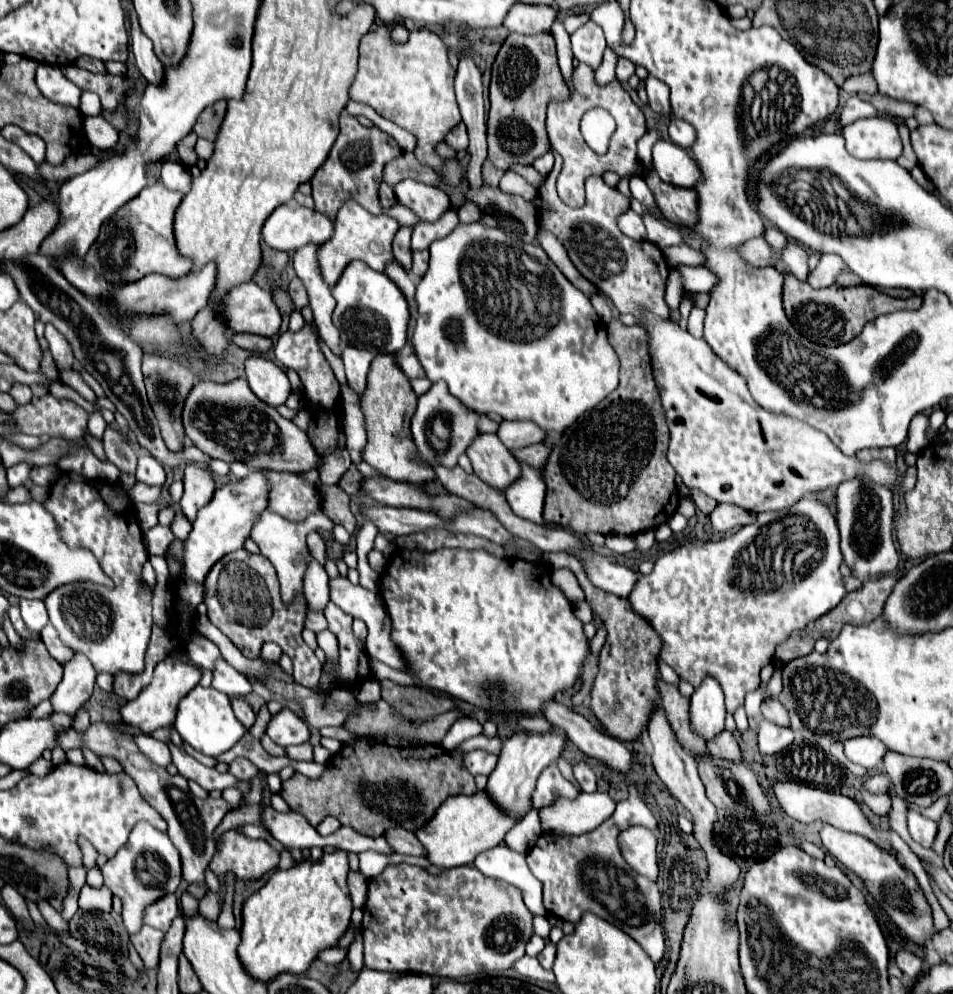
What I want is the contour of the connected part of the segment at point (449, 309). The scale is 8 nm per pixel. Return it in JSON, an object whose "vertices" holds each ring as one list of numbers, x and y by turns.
{"vertices":[[482,220,472,222,472,224,458,224,454,232,450,232,446,238,430,244,430,266,416,286,416,302,418,302,418,320,416,320,416,330,412,336,412,346,414,346,414,354,418,356,420,364,426,370,426,378,430,382,444,380,450,388,450,394,456,396,462,404,466,404,474,412,480,412,480,414,494,412,502,416,504,420,530,420,542,430,546,430,548,434,552,432,562,434,570,424,574,424,574,420,578,420,578,416,594,408,618,386,620,362,614,348,608,344,604,322,592,308,590,298,584,296,556,268,556,264,548,258,548,254,538,244,526,244,518,240,516,236,508,236,502,228,490,228]]}

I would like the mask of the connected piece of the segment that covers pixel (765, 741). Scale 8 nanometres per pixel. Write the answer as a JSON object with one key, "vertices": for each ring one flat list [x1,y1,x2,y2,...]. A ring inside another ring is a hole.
{"vertices":[[762,720,758,726,758,746,764,754,778,754,794,742,794,732,790,728,776,726,768,720]]}

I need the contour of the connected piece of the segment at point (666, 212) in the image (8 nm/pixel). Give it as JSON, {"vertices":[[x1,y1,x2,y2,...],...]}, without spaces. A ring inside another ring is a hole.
{"vertices":[[654,170,644,174,644,182,652,190,662,216,680,226,692,226,696,222,696,192,692,188,680,188,666,184]]}

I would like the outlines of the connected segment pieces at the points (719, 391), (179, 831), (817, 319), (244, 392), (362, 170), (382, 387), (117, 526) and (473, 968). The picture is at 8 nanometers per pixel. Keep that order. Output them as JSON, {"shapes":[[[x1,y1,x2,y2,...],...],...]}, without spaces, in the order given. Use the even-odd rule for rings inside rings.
{"shapes":[[[650,314,646,332,652,366,656,368,654,380,660,388,660,398,670,428,668,462,682,476,688,488,698,488,704,494,712,496,716,502,732,502,752,512,770,512,786,510,810,492,836,488,838,484,856,476,868,476,874,484,886,486,890,490,896,486,898,464,888,464,884,460,862,462,856,456,846,456,824,436,824,432,814,430,800,420,766,412,750,396,742,376,728,364,722,364,706,340,694,338,688,330,682,330,672,320,658,320]],[[106,722,90,724,88,730,84,730,84,732,78,732,74,728,62,730,62,732,58,732,58,746,62,750,90,748,98,756,114,756,122,764,124,772,136,782,142,798,150,806,154,806,168,822,168,826,170,826,168,836,174,842,174,846,180,850,180,856,182,856,182,878,186,882,204,882,204,870,214,856,212,832,222,822,224,814,230,810,230,806,222,798,200,800,200,798,192,796,190,790,186,788,184,776,180,776,180,774,170,776,166,768,146,760,146,756,142,756,142,752,138,752,138,746,136,746,132,734,126,734,120,728,106,724]],[[784,272,784,292,782,292,782,302,784,302,784,312,788,320,798,328,802,336,808,340,820,344,820,346,838,346,848,340,852,340,862,328,888,312,894,310,918,310,922,306,922,296,910,296,906,300,892,298,884,292,878,292,874,286,836,286,832,284,830,288,820,288,814,290,808,282,798,280,792,272]],[[236,378,224,384,200,380,190,390,182,420,186,436,194,442,194,446,224,462,240,460,252,470,274,468,294,472,306,472,320,464,320,456,310,444,308,434,288,418,280,416,276,408,254,396,246,378]],[[342,114,340,118,340,136,334,142,326,162,316,170,314,178,310,180,312,184,312,198,316,202,318,212,324,212,334,220,336,212,340,206,348,200,352,200,352,194,366,194,368,186,376,186,382,182,382,170,386,162,398,158,402,154,402,148,398,142,380,130,378,126,362,126,354,116]],[[394,354,376,356,368,372,368,386,362,394,362,412,366,420,368,444,364,448,364,462,380,470,384,476,396,482,420,484,434,480,434,470,430,466,414,464,414,442,410,440,410,418,416,408,416,394,410,386,408,376,396,364]],[[64,472,50,488,44,506,58,522,66,544,92,550,104,572,114,580,112,590,102,588,100,584,66,584,50,592,44,604,52,626,68,648,84,654,92,662,98,674,140,674,144,670,144,654,152,628,152,594,138,588,138,580,142,578,140,570,148,560,148,554,142,544,142,530,136,522,132,502,114,496,110,484]],[[406,862,402,864,390,864,384,868,384,874,378,874,370,878,368,884,368,902,364,906,364,922,362,922,362,934,364,934,364,966,372,970,384,970,384,972,414,972,414,974,428,974,428,976,442,976,442,978,460,978,470,976,476,972,490,972,490,970,508,970,514,966,516,960,520,960,526,952,526,944,530,936,534,934,532,928,534,914,526,908,522,900,522,892,516,886,510,886,506,882,500,882,496,878,484,876,476,866,458,866,444,870,440,874,430,874,420,866,410,866]]]}

